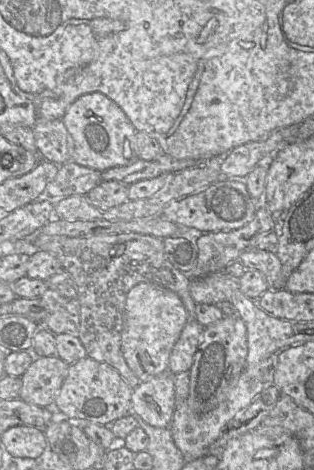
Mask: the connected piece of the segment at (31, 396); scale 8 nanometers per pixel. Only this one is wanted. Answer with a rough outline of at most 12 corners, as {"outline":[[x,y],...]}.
{"outline":[[57,355],[34,357],[21,376],[19,398],[49,408],[69,366]]}

